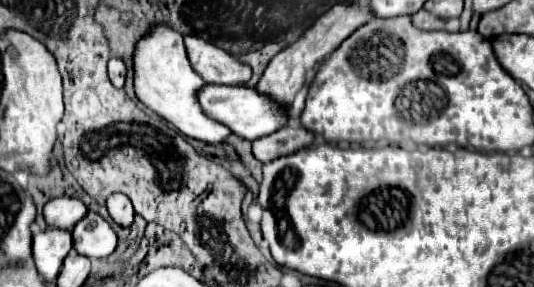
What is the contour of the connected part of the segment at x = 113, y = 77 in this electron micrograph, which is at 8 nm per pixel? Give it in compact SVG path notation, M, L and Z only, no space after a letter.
M111 57L111 59L109 59L107 73L109 73L109 81L111 81L115 87L123 87L127 69L125 69L125 65L123 65L123 61L121 61L119 57Z

